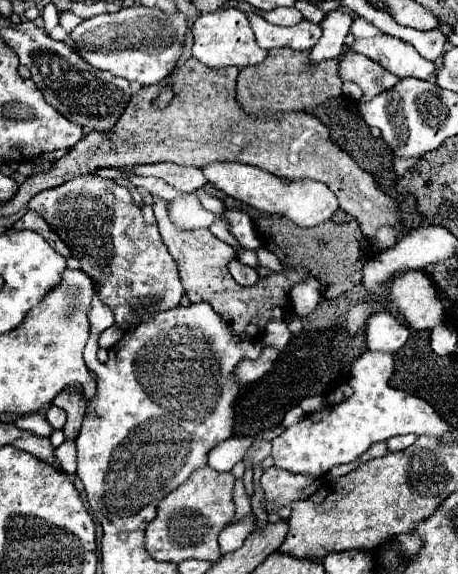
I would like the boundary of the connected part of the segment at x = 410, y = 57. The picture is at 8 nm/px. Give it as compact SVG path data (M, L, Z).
M391 35L357 39L349 49L381 63L381 67L385 67L389 73L397 75L399 79L405 77L429 79L435 75L435 65L431 61L423 59L413 45Z

